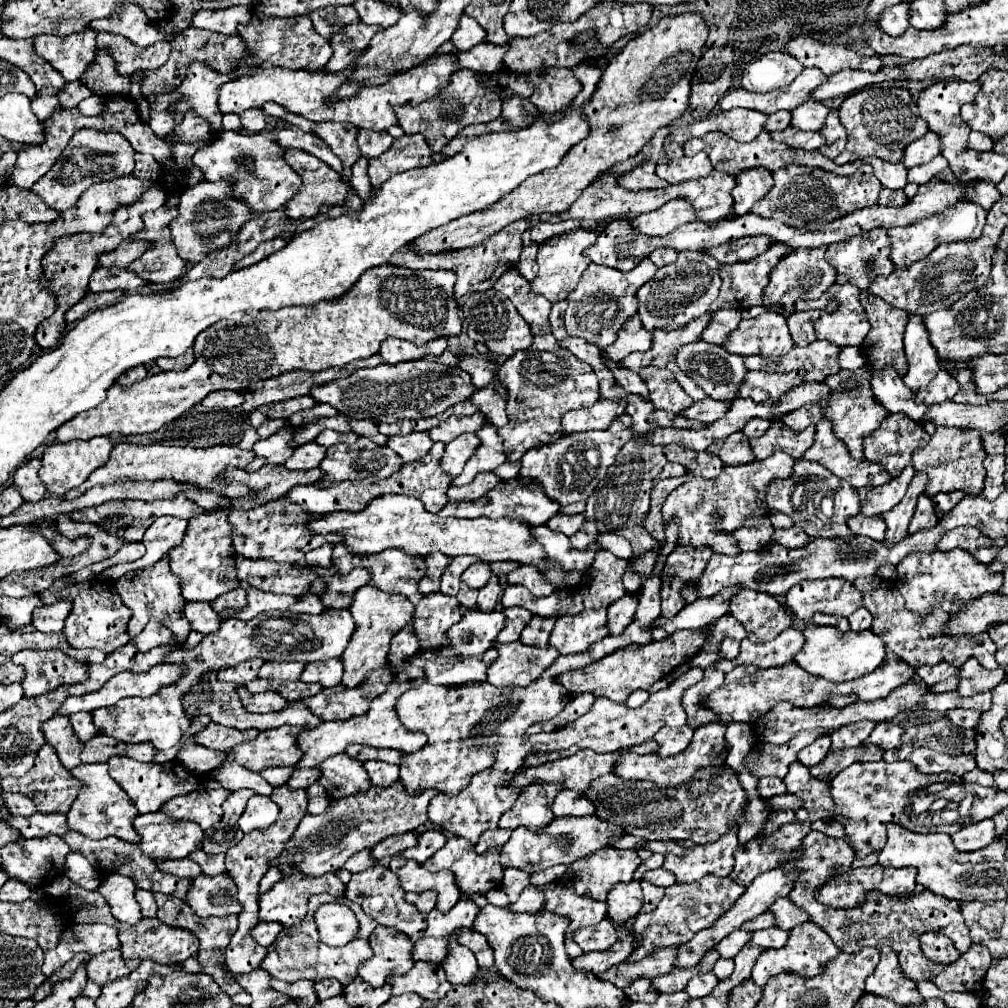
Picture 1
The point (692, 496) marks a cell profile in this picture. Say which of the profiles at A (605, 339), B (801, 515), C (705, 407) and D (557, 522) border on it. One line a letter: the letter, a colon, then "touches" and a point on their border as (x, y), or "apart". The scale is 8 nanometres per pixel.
A: apart
B: touches (774, 481)
C: apart
D: apart

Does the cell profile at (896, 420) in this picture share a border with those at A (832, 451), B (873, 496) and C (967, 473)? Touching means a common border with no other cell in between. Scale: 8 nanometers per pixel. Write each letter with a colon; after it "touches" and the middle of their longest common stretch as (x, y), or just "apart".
A: touches (881, 466)
B: touches (901, 471)
C: touches (919, 448)

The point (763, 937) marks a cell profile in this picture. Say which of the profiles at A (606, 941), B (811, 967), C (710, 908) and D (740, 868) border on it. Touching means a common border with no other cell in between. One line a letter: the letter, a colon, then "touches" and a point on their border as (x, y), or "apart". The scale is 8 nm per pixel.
A: apart
B: touches (780, 947)
C: apart
D: apart

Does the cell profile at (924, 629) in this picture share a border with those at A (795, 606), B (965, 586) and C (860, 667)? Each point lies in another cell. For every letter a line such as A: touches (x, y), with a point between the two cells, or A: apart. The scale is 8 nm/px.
A: touches (860, 592)
B: touches (915, 611)
C: touches (881, 639)

